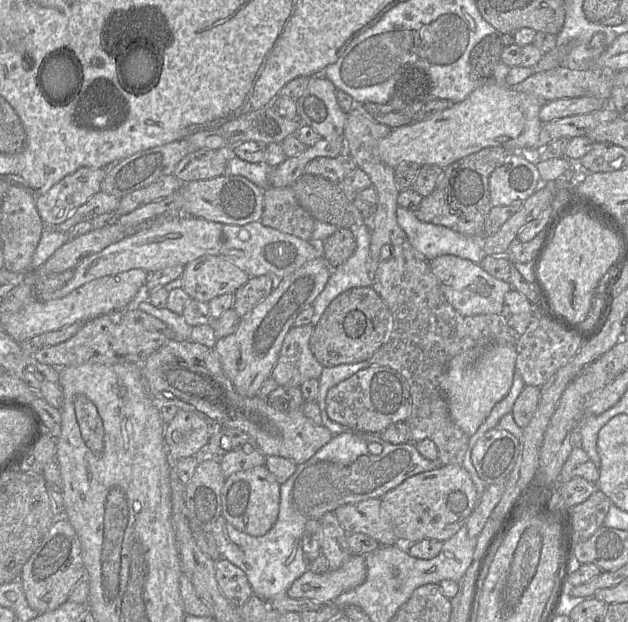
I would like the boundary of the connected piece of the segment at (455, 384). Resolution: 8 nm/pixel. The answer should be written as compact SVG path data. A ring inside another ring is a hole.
M493 345L470 367L448 367L441 380L441 392L454 424L469 437L483 424L494 406L510 391L516 370L516 347Z

